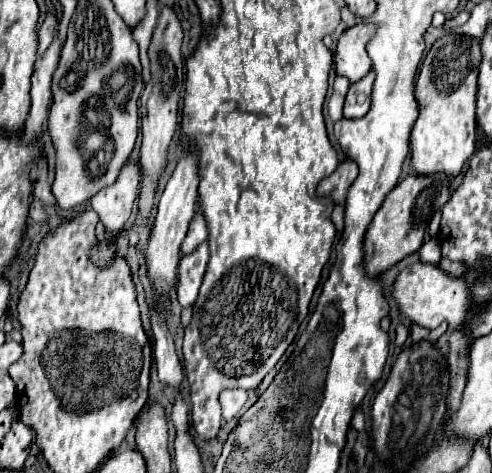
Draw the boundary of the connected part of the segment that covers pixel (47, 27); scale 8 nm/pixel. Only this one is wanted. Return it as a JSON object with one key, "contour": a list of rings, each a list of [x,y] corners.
{"contour":[[[48,15],[46,21],[42,23],[40,31],[38,31],[38,39],[40,39],[40,43],[38,43],[38,55],[42,55],[48,49],[48,45],[52,43],[54,29],[56,29],[56,19],[52,15]]]}

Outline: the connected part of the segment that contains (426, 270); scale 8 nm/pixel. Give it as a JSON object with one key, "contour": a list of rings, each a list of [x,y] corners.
{"contour":[[[414,263],[414,265],[406,267],[404,271],[400,271],[392,285],[392,297],[396,301],[398,313],[406,321],[418,323],[420,327],[426,327],[426,329],[434,329],[442,321],[448,321],[450,329],[460,327],[468,319],[468,311],[470,311],[468,285],[464,283],[464,279],[452,281],[434,265]]]}

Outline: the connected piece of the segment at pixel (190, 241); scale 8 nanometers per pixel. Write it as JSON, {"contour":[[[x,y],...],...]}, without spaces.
{"contour":[[[196,215],[192,219],[192,225],[190,225],[190,231],[186,235],[186,241],[182,243],[180,247],[180,253],[182,255],[188,255],[188,253],[194,253],[194,249],[198,249],[198,245],[202,241],[206,241],[208,237],[208,231],[206,231],[206,221],[202,219],[202,215]]]}

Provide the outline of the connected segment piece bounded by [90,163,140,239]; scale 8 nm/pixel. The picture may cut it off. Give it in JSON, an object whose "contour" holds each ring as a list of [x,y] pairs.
{"contour":[[[126,163],[120,169],[120,175],[114,185],[104,187],[98,191],[92,199],[90,205],[98,213],[100,223],[106,227],[110,239],[116,237],[116,233],[124,227],[124,223],[130,217],[132,203],[138,195],[138,185],[140,185],[140,169],[138,163]]]}

